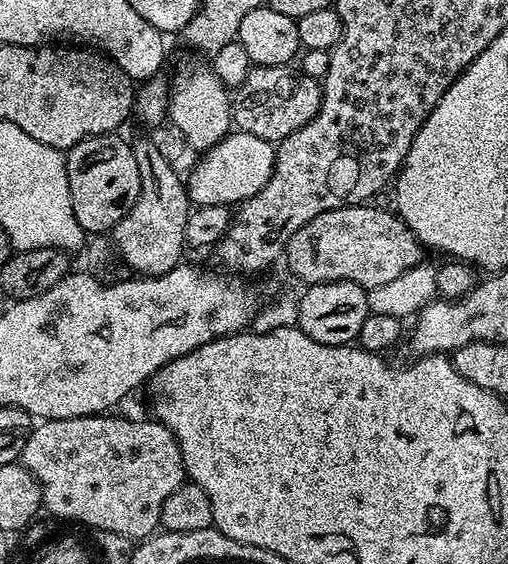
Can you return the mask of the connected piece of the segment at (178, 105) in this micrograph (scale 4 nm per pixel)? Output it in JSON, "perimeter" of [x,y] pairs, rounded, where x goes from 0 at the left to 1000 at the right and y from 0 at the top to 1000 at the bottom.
{"perimeter":[[[360,112],[352,128],[333,147],[333,181],[329,200],[333,218],[352,230],[352,239],[384,266],[384,271],[404,271],[427,250],[435,250],[457,230],[455,209],[457,170],[439,145],[423,135],[423,128],[392,112]]]}

